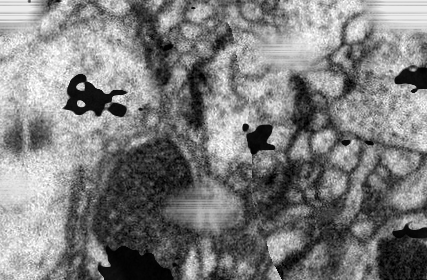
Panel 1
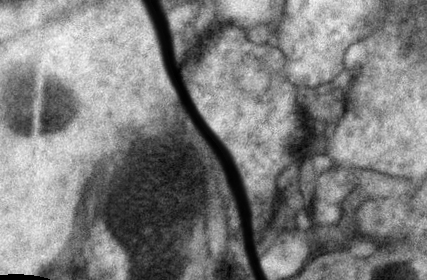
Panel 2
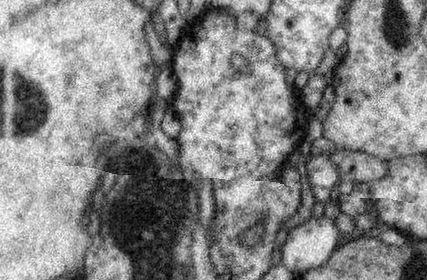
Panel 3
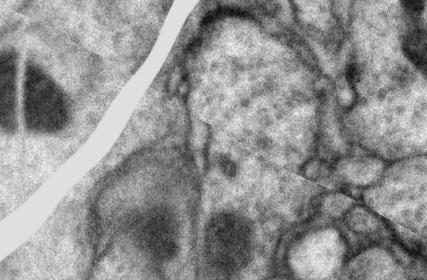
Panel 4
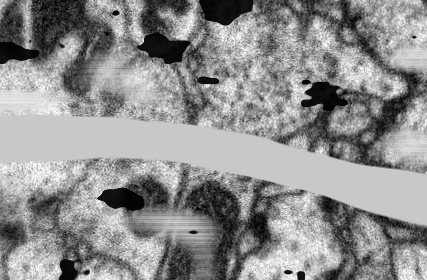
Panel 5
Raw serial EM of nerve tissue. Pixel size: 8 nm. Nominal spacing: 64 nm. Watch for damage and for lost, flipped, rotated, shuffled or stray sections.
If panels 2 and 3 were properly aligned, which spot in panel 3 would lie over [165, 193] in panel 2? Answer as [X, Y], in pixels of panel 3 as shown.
[162, 200]

